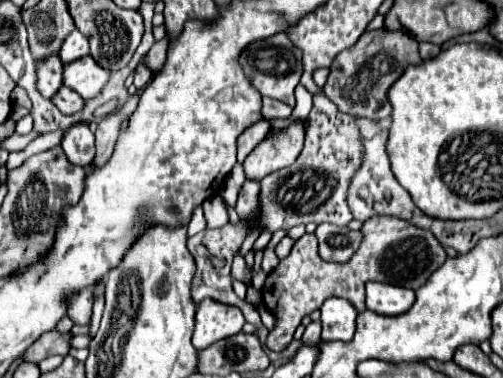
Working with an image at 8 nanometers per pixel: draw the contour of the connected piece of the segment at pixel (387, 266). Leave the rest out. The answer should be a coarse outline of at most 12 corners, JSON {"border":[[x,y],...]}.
{"border":[[372,217],[350,263],[306,233],[266,277],[270,351],[328,297],[358,313],[368,281],[416,291],[448,257],[430,231]]}

